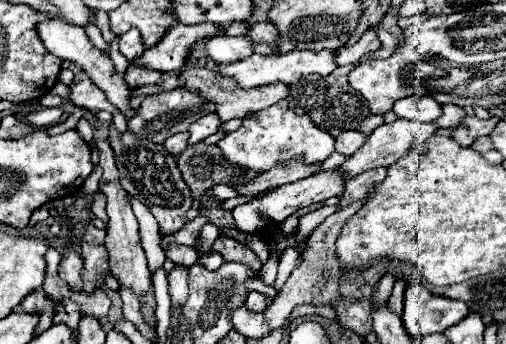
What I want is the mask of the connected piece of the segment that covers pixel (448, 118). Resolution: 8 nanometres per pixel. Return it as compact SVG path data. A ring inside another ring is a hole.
M445 104L443 106L443 116L439 120L435 120L441 128L455 128L459 124L463 124L463 120L467 118L465 110L459 108L459 106L453 106L453 104Z

